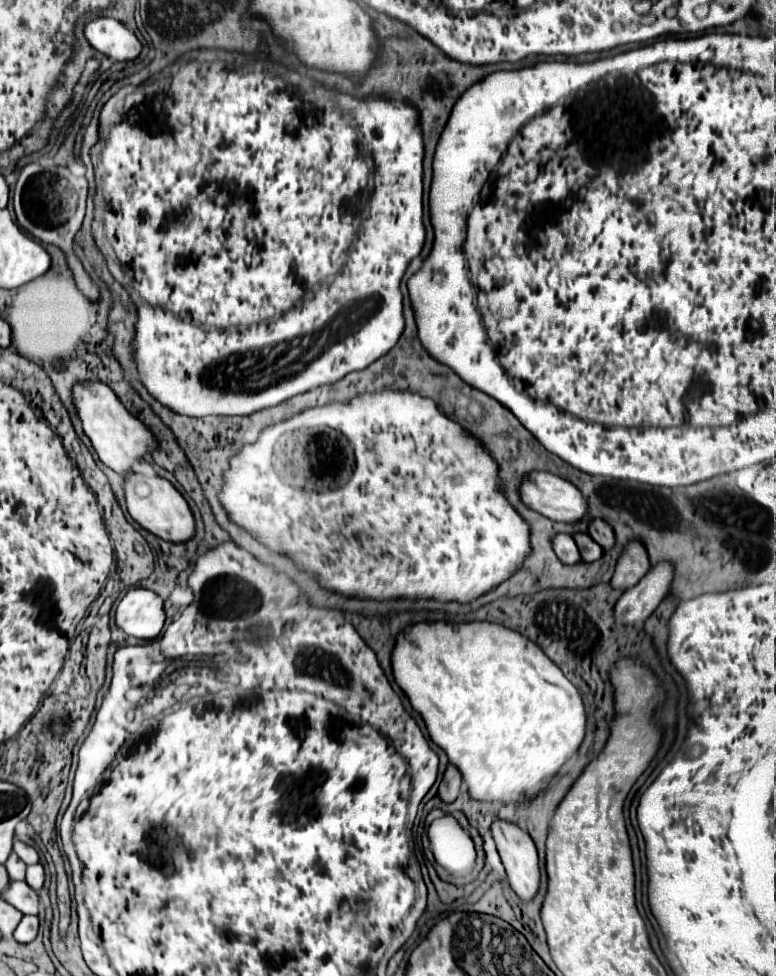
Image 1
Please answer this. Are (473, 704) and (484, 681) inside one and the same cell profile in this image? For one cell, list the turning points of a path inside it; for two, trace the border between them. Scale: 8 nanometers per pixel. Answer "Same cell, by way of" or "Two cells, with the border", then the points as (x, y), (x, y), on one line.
Same cell, by way of (480, 693)

